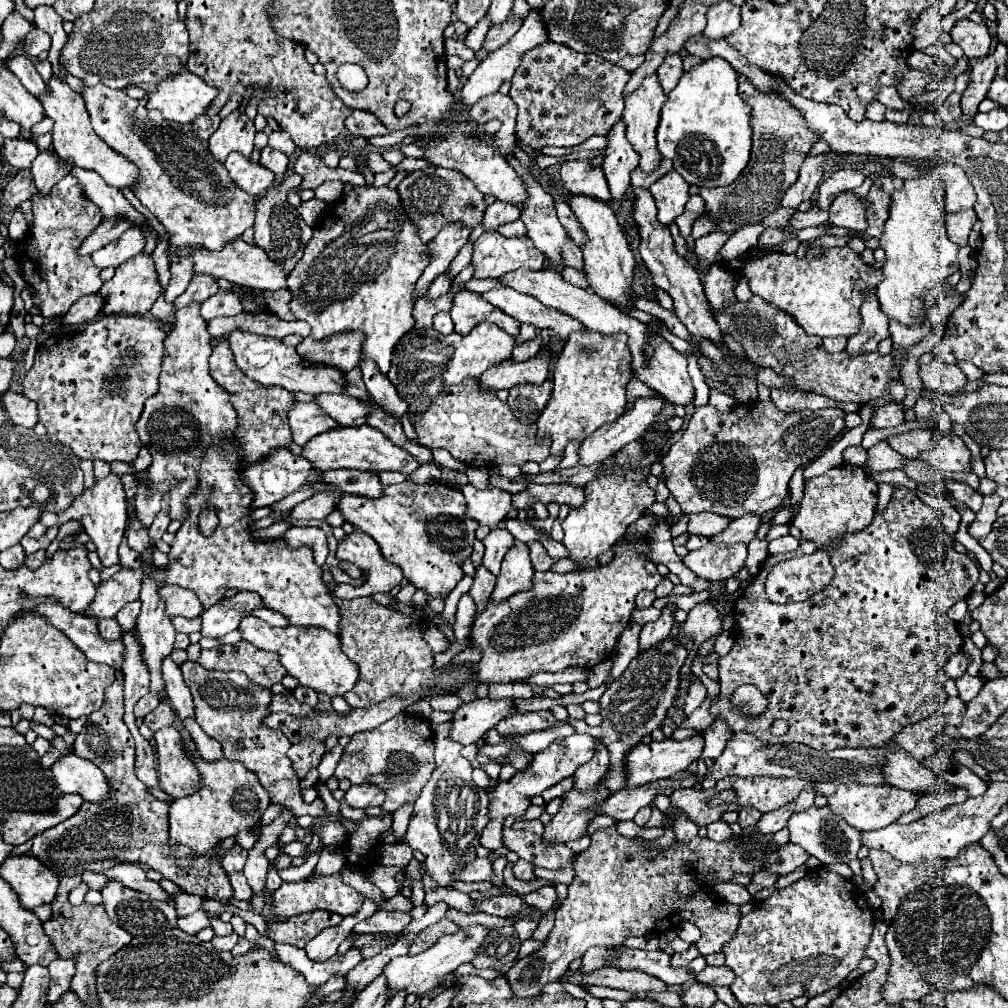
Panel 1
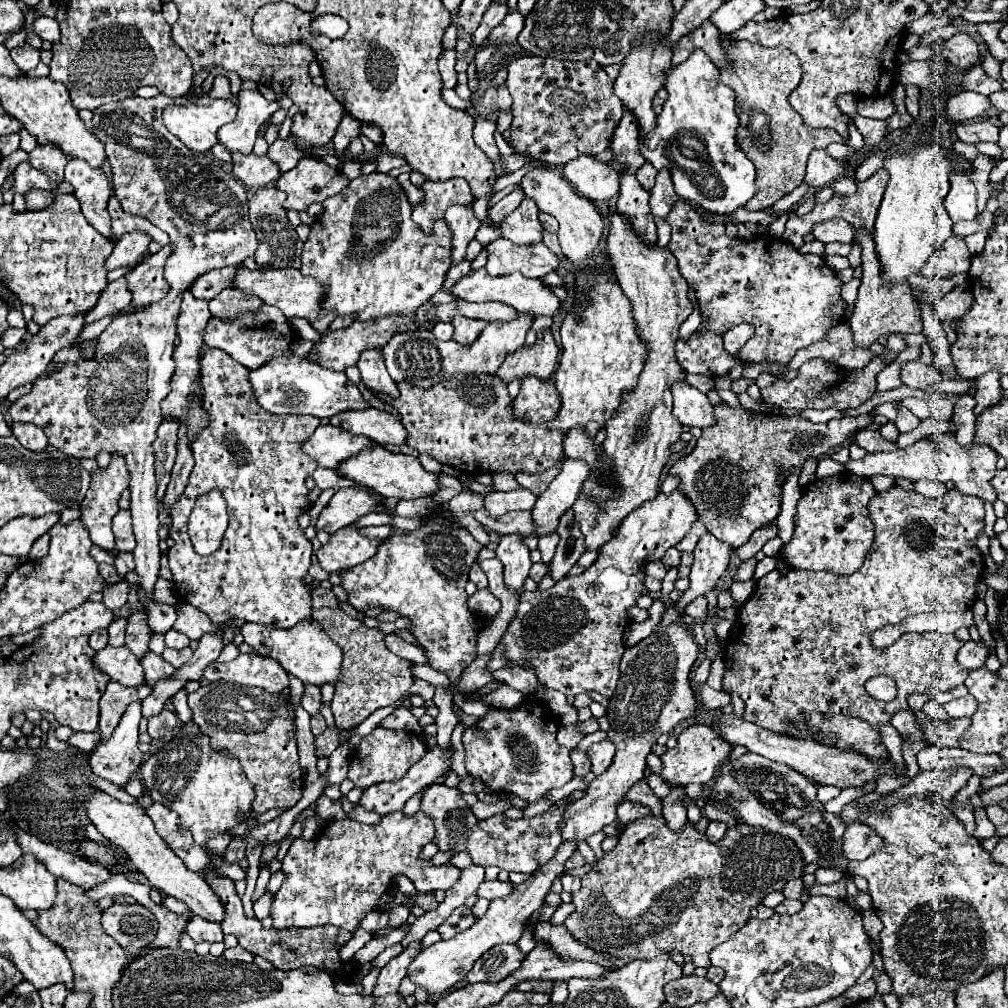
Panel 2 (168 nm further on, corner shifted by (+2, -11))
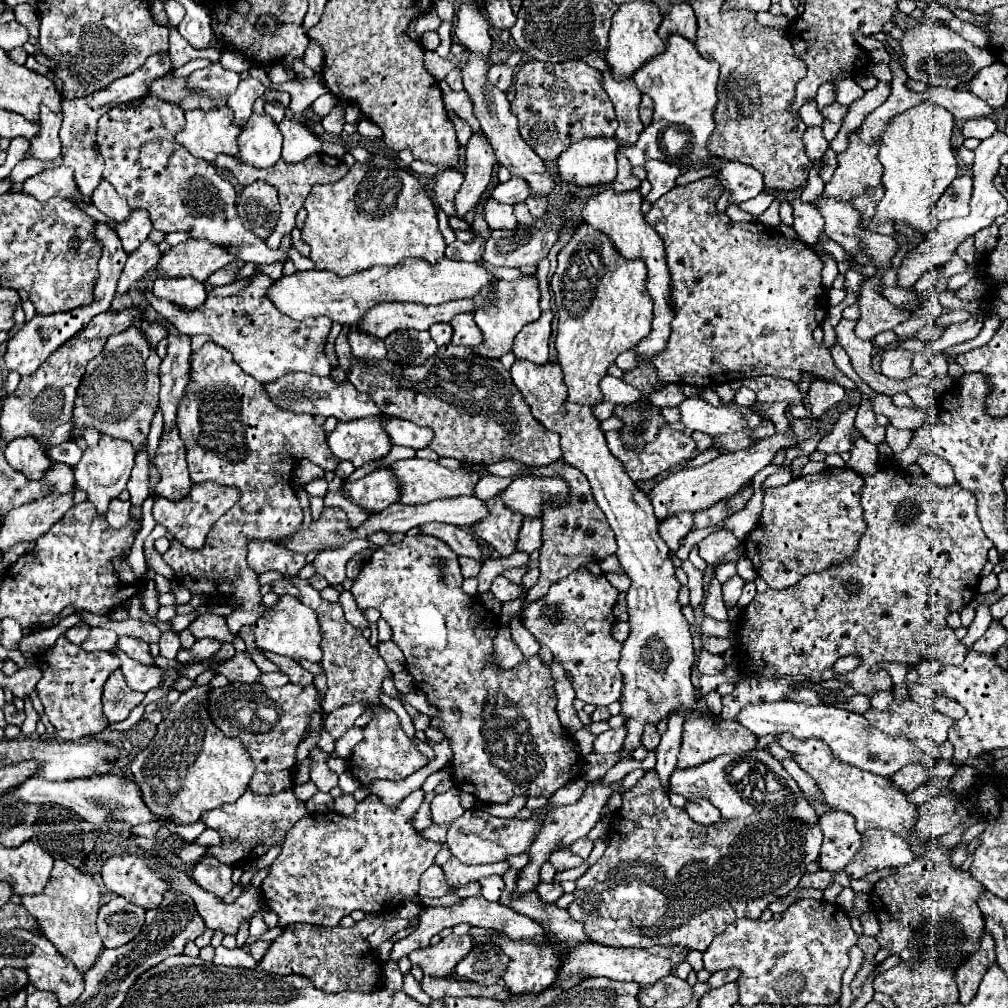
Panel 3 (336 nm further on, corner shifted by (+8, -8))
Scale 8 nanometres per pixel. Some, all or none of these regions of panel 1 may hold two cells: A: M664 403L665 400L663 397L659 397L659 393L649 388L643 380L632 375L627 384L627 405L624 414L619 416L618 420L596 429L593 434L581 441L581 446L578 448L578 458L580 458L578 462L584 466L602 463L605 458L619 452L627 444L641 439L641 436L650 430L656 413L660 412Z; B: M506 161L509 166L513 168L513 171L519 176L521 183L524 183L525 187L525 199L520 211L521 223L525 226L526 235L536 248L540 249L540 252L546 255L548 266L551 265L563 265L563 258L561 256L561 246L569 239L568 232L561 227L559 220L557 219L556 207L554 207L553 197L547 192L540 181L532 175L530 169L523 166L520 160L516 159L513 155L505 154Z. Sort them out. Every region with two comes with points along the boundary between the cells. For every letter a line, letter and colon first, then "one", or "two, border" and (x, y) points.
A: two, border (658, 397), (639, 398), (625, 411)
B: one

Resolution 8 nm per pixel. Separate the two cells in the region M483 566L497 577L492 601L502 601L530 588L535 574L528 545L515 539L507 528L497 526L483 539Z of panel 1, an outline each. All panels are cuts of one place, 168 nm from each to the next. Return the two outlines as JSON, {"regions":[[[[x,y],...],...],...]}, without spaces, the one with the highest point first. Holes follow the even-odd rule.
{"regions":[[[[503,525],[491,529],[490,534],[483,539],[485,546],[483,566],[496,577],[501,572],[502,559],[512,548],[513,541],[515,541],[515,537]]],[[[515,539],[512,548],[502,559],[501,572],[497,576],[496,585],[490,597],[491,600],[502,601],[516,592],[530,588],[534,574],[528,545]]]]}

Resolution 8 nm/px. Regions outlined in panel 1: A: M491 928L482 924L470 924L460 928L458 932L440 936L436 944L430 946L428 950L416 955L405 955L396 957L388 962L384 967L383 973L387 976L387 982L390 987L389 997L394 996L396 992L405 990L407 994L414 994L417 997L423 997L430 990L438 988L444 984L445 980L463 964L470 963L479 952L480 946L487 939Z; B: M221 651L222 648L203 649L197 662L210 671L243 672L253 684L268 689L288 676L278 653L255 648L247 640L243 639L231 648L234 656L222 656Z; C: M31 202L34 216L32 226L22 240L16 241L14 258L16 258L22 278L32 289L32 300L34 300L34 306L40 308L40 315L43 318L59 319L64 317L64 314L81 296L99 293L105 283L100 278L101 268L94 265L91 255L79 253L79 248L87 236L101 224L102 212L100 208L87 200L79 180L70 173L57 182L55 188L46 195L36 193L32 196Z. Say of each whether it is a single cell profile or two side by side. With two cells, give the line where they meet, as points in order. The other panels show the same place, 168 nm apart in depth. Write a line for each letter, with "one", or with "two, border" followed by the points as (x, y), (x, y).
A: one
B: one
C: one

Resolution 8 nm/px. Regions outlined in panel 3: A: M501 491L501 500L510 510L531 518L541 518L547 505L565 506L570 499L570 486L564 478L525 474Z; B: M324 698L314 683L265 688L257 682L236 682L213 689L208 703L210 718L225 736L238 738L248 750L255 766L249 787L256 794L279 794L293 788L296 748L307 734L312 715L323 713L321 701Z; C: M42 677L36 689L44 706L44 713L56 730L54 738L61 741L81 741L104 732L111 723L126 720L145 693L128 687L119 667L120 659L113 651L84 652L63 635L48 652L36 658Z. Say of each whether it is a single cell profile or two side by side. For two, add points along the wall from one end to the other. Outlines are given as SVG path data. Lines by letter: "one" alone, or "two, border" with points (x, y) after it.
A: one
B: one
C: two, border (118, 669), (115, 669), (103, 683), (100, 698), (103, 713), (110, 723)

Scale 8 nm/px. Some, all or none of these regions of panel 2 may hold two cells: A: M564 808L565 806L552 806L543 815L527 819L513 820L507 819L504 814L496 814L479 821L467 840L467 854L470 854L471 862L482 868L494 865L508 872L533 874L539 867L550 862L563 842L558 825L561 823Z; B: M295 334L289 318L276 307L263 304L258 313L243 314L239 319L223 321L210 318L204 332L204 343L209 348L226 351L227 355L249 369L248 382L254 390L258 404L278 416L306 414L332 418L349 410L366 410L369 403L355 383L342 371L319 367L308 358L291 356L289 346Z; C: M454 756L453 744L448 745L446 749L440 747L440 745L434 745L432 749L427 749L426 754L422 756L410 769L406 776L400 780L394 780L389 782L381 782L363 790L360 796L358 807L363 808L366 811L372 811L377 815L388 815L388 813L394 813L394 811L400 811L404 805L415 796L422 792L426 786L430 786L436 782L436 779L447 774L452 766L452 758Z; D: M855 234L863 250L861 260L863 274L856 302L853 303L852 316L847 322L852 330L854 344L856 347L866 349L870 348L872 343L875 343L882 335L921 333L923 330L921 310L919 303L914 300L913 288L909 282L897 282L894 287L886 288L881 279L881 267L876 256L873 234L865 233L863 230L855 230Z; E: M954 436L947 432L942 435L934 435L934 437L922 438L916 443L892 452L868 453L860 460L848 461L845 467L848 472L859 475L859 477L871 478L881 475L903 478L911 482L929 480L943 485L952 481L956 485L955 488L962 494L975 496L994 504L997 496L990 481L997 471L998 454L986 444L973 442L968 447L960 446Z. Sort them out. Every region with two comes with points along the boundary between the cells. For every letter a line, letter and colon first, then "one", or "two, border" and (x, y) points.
A: one
B: two, border (290, 356), (272, 357), (255, 369), (249, 370)
C: one
D: one
E: one

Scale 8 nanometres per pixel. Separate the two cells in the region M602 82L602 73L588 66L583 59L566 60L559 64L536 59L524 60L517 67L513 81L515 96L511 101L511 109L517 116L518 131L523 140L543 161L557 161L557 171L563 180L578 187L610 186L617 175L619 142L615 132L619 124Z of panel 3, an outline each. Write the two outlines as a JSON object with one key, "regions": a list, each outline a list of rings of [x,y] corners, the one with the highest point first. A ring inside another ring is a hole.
{"regions":[[[[531,59],[517,67],[511,109],[517,116],[518,131],[523,140],[543,161],[558,161],[562,152],[578,140],[615,137],[619,124],[602,82],[602,73],[588,66],[583,59],[559,64]]],[[[616,137],[584,138],[570,144],[557,161],[557,171],[563,180],[578,187],[610,186],[617,175],[617,151],[619,142]]]]}

